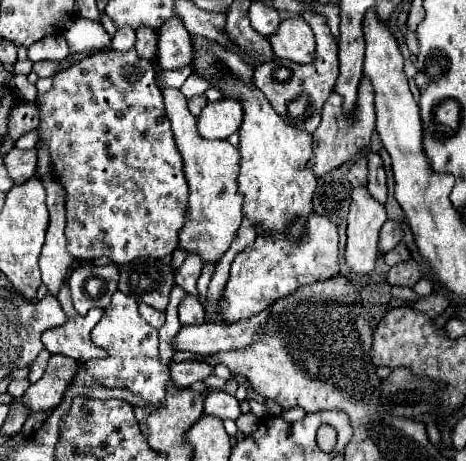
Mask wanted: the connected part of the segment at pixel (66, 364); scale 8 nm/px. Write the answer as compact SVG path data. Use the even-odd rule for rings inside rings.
M61 354L51 355L44 376L36 384L30 384L26 394L18 400L26 400L26 406L30 408L30 412L48 410L48 408L58 406L66 388L72 384L74 374L80 368L84 368L84 366L74 359Z

